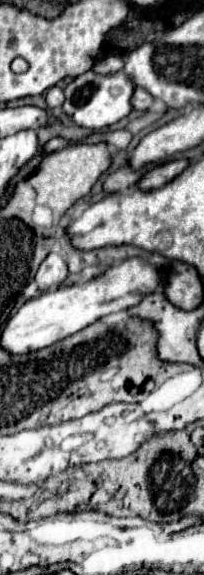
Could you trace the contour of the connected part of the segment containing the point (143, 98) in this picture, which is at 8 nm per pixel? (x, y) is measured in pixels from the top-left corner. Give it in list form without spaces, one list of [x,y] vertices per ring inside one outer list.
[[[136,87],[136,89],[134,89],[134,95],[132,95],[132,109],[136,109],[136,111],[146,111],[146,109],[150,109],[152,103],[154,103],[152,95],[148,95],[142,87]]]

